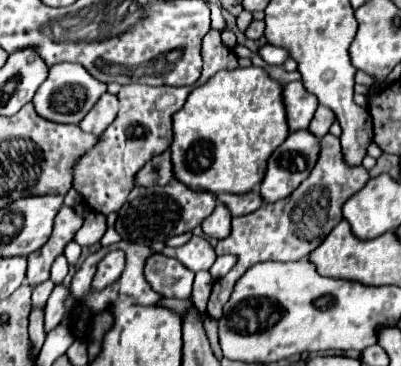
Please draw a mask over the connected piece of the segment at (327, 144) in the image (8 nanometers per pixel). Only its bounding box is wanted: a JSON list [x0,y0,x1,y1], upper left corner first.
[206,134,370,318]

